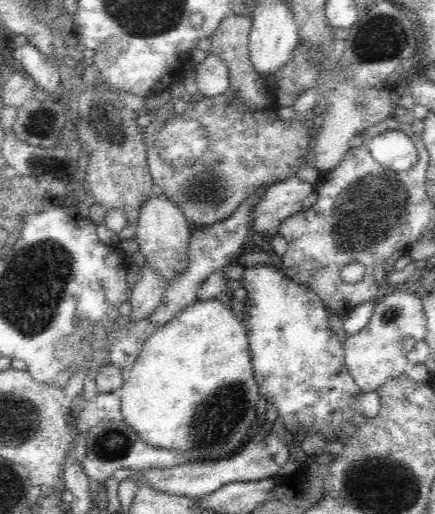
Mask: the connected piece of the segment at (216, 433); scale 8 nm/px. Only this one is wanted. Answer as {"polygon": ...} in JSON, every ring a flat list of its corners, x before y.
{"polygon":[[214,298,186,306,178,316,148,336,134,367,127,372,120,396,123,421,146,444,184,452,188,461,231,458,230,454,237,453,244,444,260,398,259,385,252,376,250,350,246,327,226,303]]}

